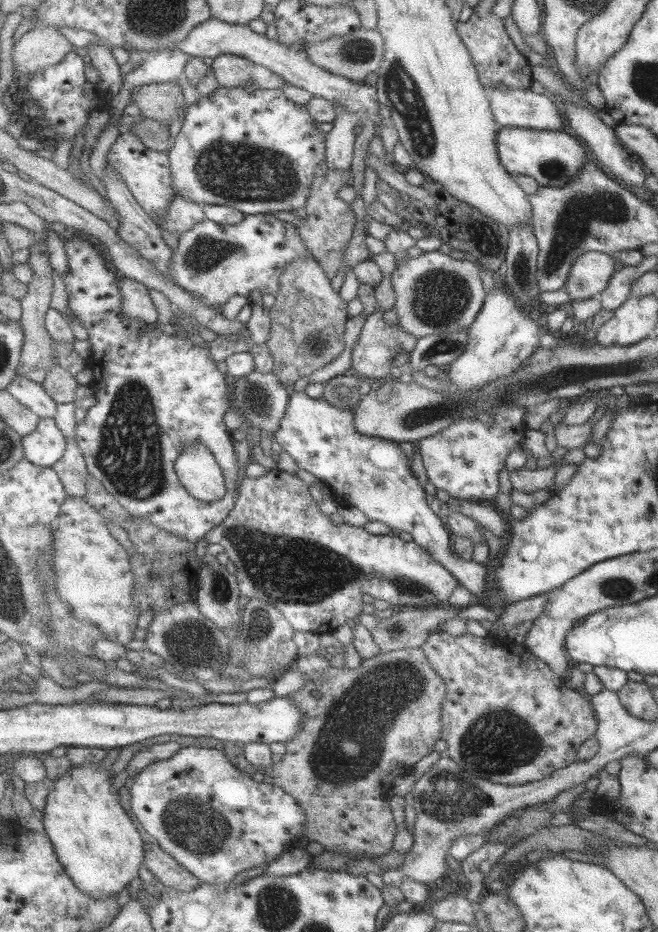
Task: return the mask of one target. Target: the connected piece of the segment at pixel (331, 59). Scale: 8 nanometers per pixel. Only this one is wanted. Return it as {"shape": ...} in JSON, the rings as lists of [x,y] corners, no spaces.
{"shape":[[[361,28],[361,31],[345,37],[333,37],[325,42],[309,44],[305,50],[317,66],[361,83],[369,72],[377,73],[382,67],[386,57],[386,42],[379,30]]]}

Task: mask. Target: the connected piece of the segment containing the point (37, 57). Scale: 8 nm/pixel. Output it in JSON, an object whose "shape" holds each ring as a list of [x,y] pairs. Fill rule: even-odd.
{"shape":[[[39,26],[25,33],[13,46],[16,73],[33,74],[58,65],[74,50],[74,44],[60,28]]]}

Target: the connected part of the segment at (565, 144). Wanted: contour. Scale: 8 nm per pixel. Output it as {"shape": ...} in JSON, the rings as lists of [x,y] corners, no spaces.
{"shape":[[[502,127],[498,134],[499,154],[503,166],[513,176],[525,175],[538,180],[543,187],[563,188],[575,179],[589,162],[589,152],[583,142],[575,138],[575,133],[566,130],[535,130],[533,128],[511,128]]]}

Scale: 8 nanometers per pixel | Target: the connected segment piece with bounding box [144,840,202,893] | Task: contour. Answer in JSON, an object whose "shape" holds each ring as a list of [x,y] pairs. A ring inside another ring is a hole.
{"shape":[[[152,840],[146,846],[145,863],[165,888],[175,889],[179,893],[189,893],[201,885],[201,880],[181,866],[175,858],[163,851],[163,848]]]}

